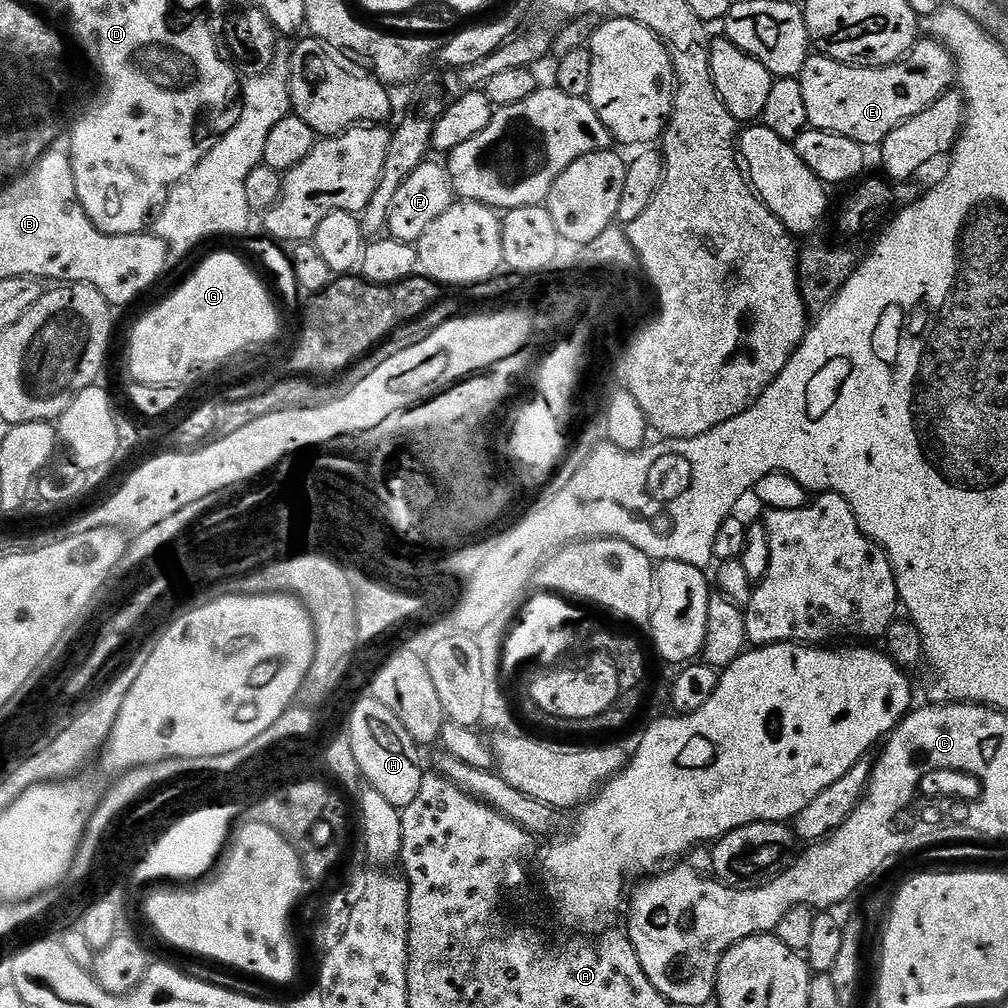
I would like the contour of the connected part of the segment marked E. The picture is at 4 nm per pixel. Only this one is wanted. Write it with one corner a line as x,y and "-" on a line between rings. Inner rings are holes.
917,39
916,44
897,64
881,68
858,68
831,60
828,56
809,55
806,66
799,74
802,98
806,98
806,114
811,127
842,134
865,146
878,146
902,122
922,114
956,80
956,62
951,52
938,40

